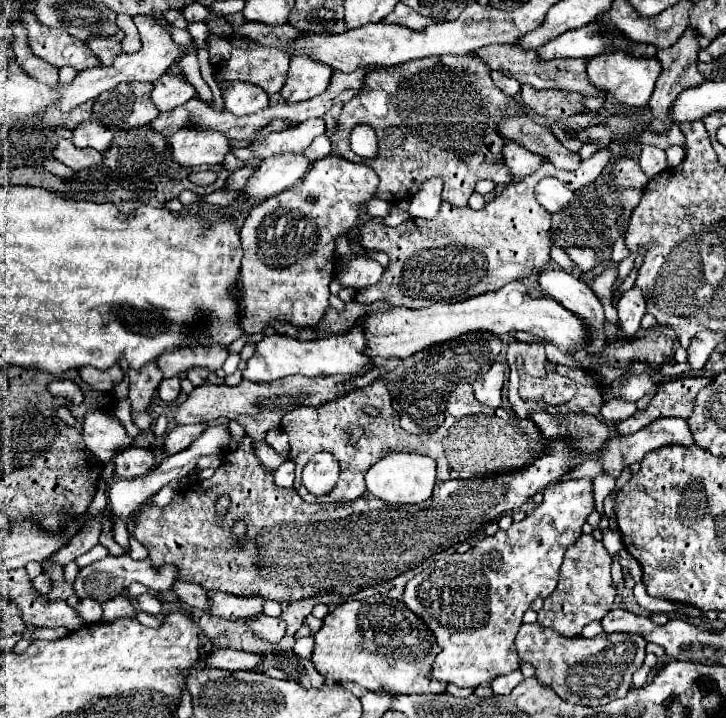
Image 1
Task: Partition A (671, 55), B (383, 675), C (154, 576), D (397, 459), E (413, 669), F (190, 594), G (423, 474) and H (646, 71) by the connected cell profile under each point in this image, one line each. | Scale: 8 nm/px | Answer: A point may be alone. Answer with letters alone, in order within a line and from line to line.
A
B E
C
D G
F
H

